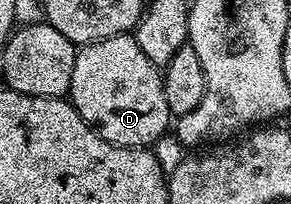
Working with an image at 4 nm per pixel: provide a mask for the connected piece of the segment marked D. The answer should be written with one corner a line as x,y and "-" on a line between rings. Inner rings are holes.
135,36
107,37
83,46
74,59
68,93
85,123
115,145
152,147
169,132
164,78
157,65
142,55

